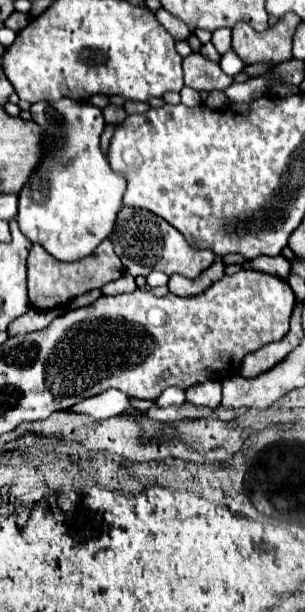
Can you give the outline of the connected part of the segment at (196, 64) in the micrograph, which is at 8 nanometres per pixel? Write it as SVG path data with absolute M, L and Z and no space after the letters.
M189 54L183 60L183 70L185 70L185 86L211 92L211 90L225 90L233 78L227 76L217 62L207 60L201 54Z

